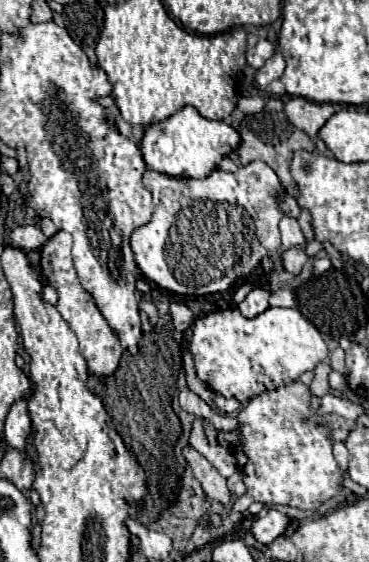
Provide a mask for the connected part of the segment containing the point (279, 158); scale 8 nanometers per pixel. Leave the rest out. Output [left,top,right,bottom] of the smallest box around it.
[237,111,295,197]

